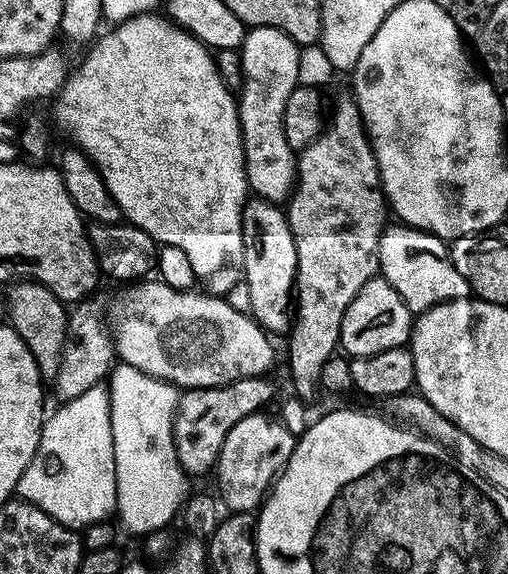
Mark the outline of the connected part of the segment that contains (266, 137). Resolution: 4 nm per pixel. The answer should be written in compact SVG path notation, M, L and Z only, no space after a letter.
M268 25L248 28L238 50L243 90L238 90L237 104L247 183L256 198L267 202L286 202L297 180L297 153L286 142L283 116L290 95L301 81L299 53L300 46L292 37Z

